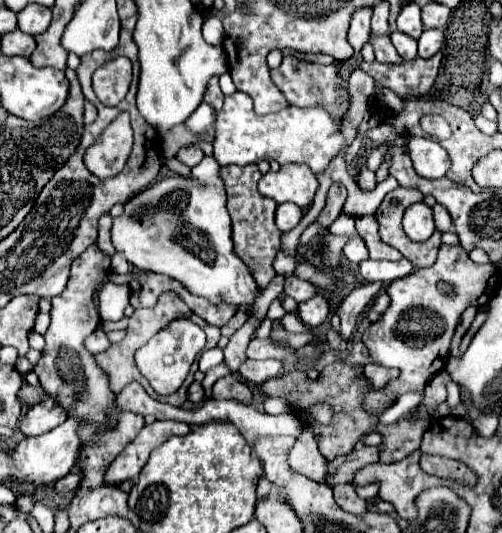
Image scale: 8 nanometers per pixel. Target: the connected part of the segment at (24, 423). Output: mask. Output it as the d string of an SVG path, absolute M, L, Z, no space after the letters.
M46 396L42 402L26 410L18 428L24 436L40 436L54 430L64 420L66 420L66 412L58 406L56 400Z

